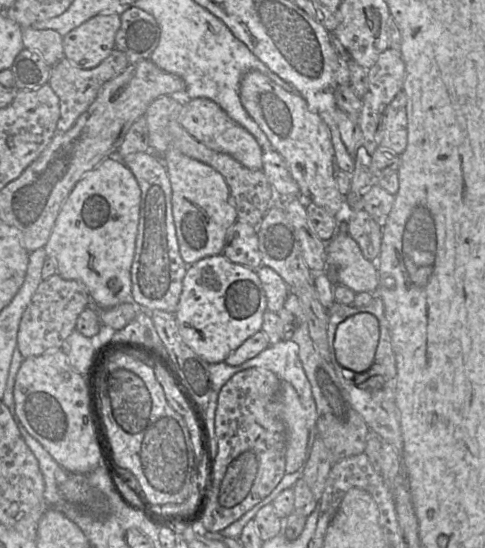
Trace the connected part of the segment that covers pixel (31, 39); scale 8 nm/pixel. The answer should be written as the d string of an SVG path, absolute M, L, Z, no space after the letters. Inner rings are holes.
M22 29L22 42L26 49L40 53L49 66L54 66L64 57L63 37L53 29Z

